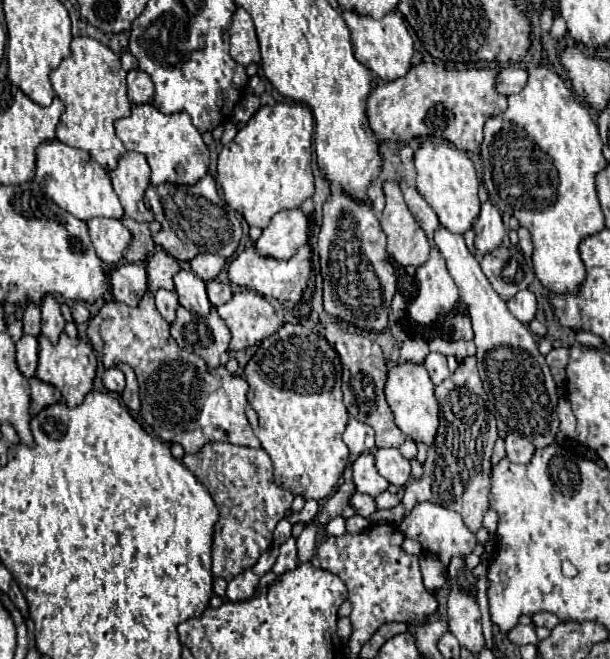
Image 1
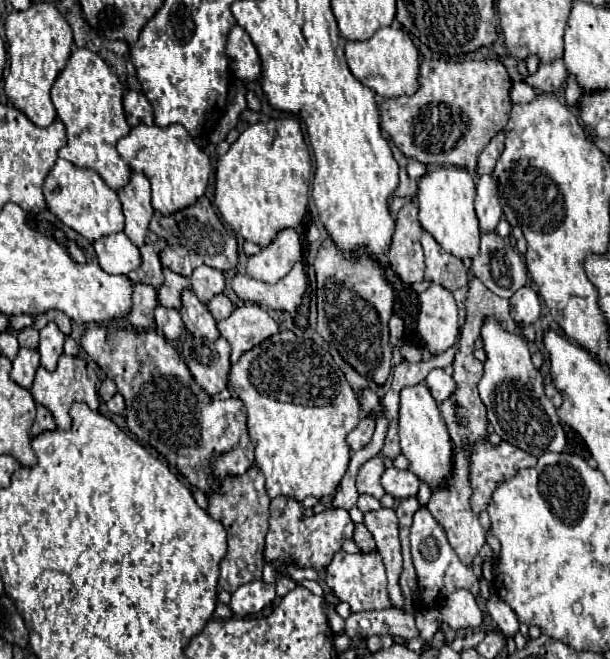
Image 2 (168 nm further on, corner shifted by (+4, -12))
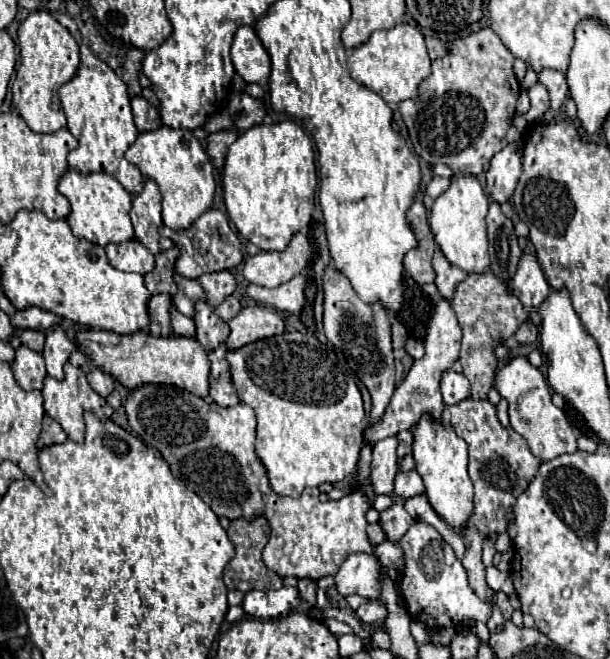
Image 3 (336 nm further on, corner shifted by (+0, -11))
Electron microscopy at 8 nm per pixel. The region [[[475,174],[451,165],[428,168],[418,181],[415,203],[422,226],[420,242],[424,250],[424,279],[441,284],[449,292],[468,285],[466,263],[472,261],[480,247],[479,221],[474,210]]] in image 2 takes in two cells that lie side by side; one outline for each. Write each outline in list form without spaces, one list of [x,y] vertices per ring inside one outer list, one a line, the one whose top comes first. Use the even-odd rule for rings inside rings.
[[[451,165],[428,168],[418,181],[415,203],[422,229],[427,230],[449,254],[465,263],[472,261],[480,247],[479,221],[474,210],[475,174]]]
[[[422,229],[420,242],[424,250],[426,267],[424,279],[441,284],[451,293],[468,285],[469,266],[464,261],[441,248],[441,245],[425,229]]]

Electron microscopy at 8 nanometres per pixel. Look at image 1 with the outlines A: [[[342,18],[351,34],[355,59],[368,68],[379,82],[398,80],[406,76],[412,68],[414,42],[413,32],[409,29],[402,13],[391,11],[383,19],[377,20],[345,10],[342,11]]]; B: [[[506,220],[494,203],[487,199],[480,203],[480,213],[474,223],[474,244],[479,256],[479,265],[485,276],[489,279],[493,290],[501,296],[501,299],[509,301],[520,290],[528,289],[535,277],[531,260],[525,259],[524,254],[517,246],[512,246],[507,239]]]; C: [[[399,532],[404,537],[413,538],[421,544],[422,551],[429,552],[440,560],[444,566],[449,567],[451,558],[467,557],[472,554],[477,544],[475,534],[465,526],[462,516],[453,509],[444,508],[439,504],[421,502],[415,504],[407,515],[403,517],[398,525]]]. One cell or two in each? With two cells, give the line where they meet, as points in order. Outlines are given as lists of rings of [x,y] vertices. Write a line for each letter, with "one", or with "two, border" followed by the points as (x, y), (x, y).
A: one
B: two, border (506, 238), (491, 251), (479, 256)
C: one

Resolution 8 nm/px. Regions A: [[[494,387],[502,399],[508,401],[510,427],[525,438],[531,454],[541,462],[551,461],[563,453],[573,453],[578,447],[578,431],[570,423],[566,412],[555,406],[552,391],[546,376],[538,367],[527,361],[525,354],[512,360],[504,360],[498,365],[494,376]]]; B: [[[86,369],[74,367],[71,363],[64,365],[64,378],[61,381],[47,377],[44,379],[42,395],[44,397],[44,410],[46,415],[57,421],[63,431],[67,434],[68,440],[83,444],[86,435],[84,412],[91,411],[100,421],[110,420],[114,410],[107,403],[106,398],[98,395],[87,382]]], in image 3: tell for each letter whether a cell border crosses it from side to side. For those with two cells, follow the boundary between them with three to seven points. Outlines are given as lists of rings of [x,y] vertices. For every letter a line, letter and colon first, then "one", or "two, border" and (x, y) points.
A: one
B: one

